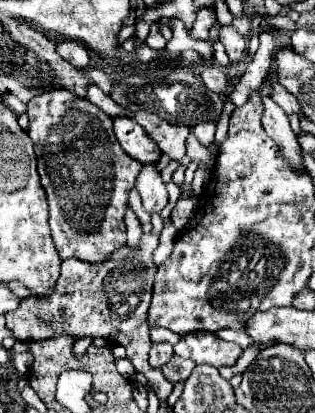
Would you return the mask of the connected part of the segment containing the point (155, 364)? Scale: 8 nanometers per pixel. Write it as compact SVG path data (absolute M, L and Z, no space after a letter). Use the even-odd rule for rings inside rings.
M153 343L149 351L149 363L155 369L161 369L169 359L173 357L173 345L171 343Z

